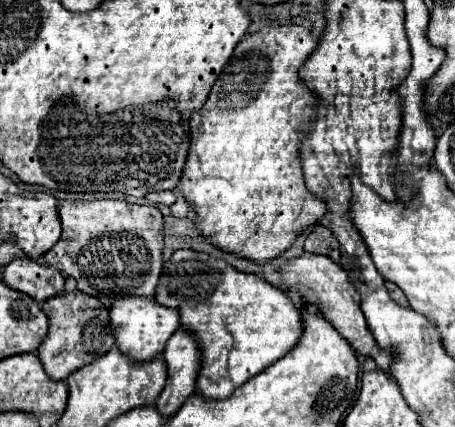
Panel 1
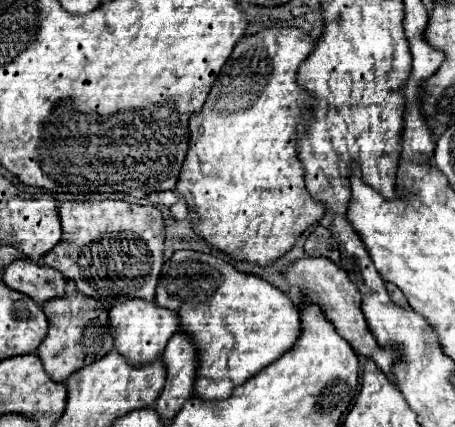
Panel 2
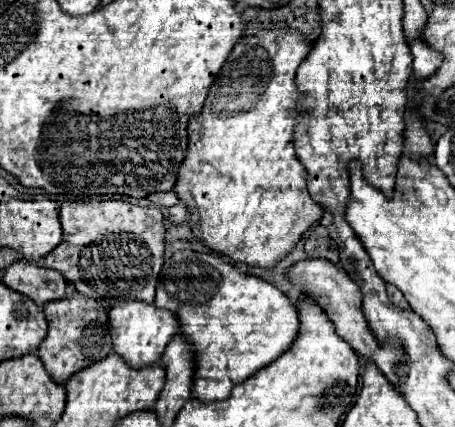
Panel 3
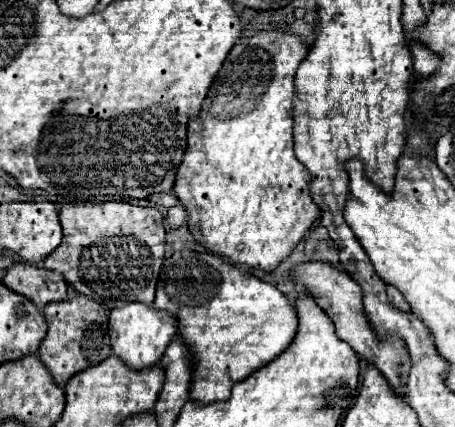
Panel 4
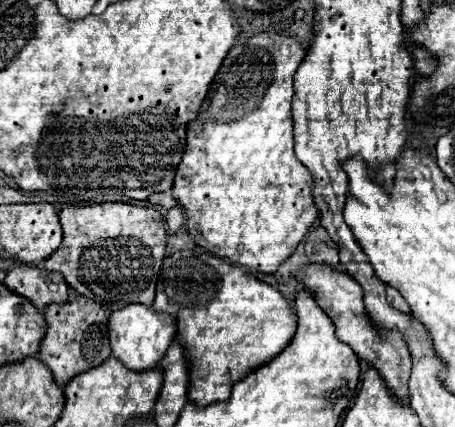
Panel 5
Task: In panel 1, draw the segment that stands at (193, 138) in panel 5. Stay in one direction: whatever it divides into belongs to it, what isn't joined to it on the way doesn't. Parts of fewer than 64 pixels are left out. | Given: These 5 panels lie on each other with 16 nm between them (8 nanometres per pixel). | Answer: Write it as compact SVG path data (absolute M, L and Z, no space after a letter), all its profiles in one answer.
M292 24L290 26L266 26L260 32L242 38L238 42L238 46L234 48L234 54L230 56L228 64L220 72L218 80L214 82L206 104L202 106L202 110L198 114L192 114L192 120L190 120L190 134L192 134L190 136L190 142L192 142L192 148L188 150L188 162L182 168L178 192L186 198L186 202L196 212L196 216L194 216L194 228L198 230L198 234L204 236L216 248L220 248L220 250L224 250L228 254L234 254L236 258L244 258L244 260L258 262L258 264L266 264L266 262L278 258L280 254L284 254L294 244L294 240L298 238L300 232L304 232L308 226L316 224L324 216L324 212L326 212L326 204L322 200L314 198L308 192L306 184L304 184L304 178L302 178L302 160L300 160L300 154L298 154L298 146L300 146L300 140L302 140L302 128L308 126L308 122L312 120L312 114L314 114L312 94L310 94L308 88L304 88L300 84L300 80L298 80L298 68L312 54L312 50L316 48L318 40L320 38L318 36L312 36L310 30L304 30L302 26L292 26Z

